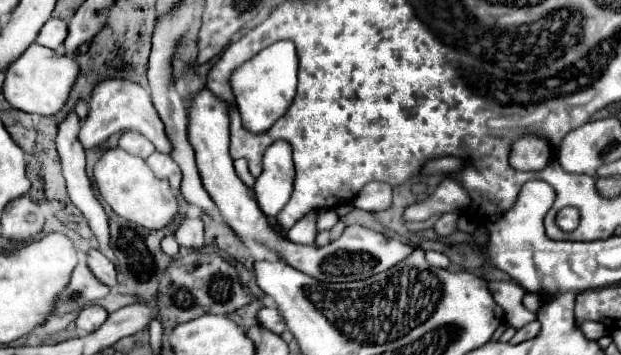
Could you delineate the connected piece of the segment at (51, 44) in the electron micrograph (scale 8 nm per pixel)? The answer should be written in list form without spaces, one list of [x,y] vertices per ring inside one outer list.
[[[49,19],[41,27],[37,43],[43,47],[55,49],[55,51],[63,51],[63,41],[67,39],[67,35],[69,35],[69,29],[67,29],[67,23],[63,19]]]

